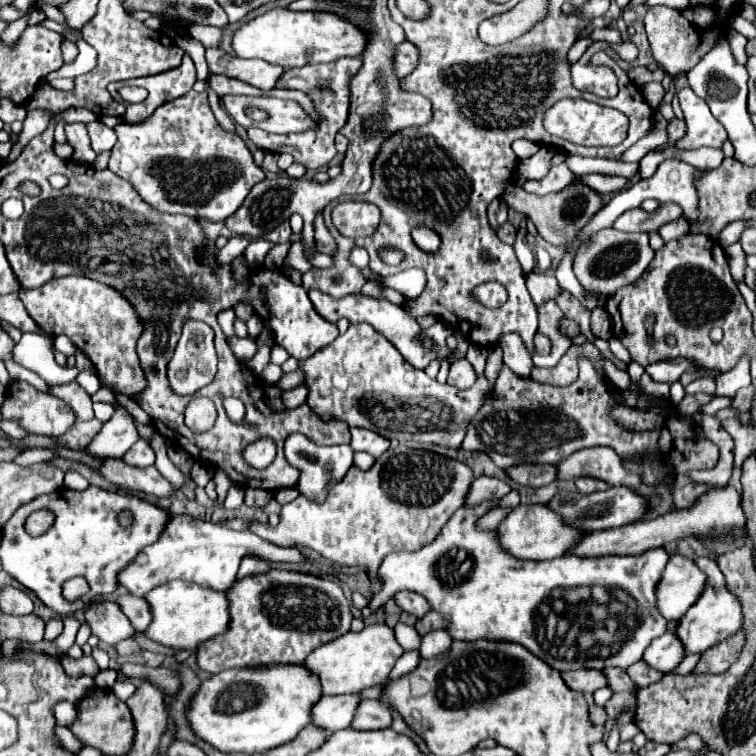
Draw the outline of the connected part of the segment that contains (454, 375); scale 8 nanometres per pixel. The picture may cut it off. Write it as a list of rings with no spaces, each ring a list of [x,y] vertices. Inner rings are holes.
[[[460,359],[450,365],[448,385],[454,385],[458,389],[470,389],[474,383],[476,383],[476,371],[466,359]]]

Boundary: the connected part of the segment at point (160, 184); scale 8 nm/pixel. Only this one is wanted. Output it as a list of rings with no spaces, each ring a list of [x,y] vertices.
[[[190,91],[180,99],[160,105],[146,121],[136,125],[118,123],[114,131],[118,141],[110,151],[108,169],[126,179],[146,203],[162,213],[180,213],[198,221],[224,221],[242,205],[250,189],[266,177],[264,171],[254,163],[244,139],[238,133],[230,133],[220,127],[210,109],[206,93]]]

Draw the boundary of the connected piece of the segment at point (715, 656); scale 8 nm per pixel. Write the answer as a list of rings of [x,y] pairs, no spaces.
[[[738,631],[736,635],[724,639],[722,643],[706,649],[698,661],[698,665],[694,667],[694,673],[724,673],[736,659],[738,659],[738,651],[742,649],[744,643],[744,635]]]

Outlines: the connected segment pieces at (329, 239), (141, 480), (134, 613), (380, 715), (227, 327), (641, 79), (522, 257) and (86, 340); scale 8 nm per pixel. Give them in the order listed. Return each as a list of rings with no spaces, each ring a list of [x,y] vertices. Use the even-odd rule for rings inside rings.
[[[318,215],[318,219],[316,219],[314,223],[316,223],[314,229],[316,229],[316,247],[318,247],[318,251],[320,251],[320,253],[328,253],[328,255],[336,253],[336,241],[334,241],[334,237],[330,235],[323,216]]]
[[[110,459],[102,465],[100,475],[114,485],[132,491],[142,491],[144,495],[154,495],[158,499],[168,499],[176,491],[176,487],[166,477],[162,477],[154,465],[146,469],[136,469],[126,465],[122,459]]]
[[[122,595],[122,597],[116,599],[116,603],[120,605],[122,613],[132,623],[132,627],[136,629],[136,633],[142,633],[146,629],[146,625],[150,623],[150,609],[146,607],[146,601],[142,597]]]
[[[368,699],[360,701],[350,727],[366,731],[366,729],[384,729],[390,727],[390,723],[392,715],[390,711],[386,711],[386,705],[382,705],[378,699]]]
[[[222,309],[218,313],[218,323],[220,323],[226,337],[234,335],[234,309]]]
[[[638,69],[638,71],[630,71],[630,81],[636,83],[636,85],[644,85],[644,83],[650,83],[650,81],[662,81],[664,77],[664,71],[648,71],[648,69]]]
[[[527,218],[521,221],[520,227],[518,229],[517,238],[514,243],[514,250],[516,257],[524,271],[524,273],[531,273],[536,265],[536,260],[533,252],[529,248],[529,245],[524,241],[524,235],[526,235]]]
[[[68,275],[52,279],[40,289],[22,287],[20,299],[30,317],[38,321],[46,333],[66,333],[72,343],[90,357],[102,387],[128,397],[146,387],[146,379],[136,355],[136,341],[142,333],[142,323],[138,323],[138,315],[134,315],[134,309],[130,309],[130,303],[118,291],[88,277]]]

